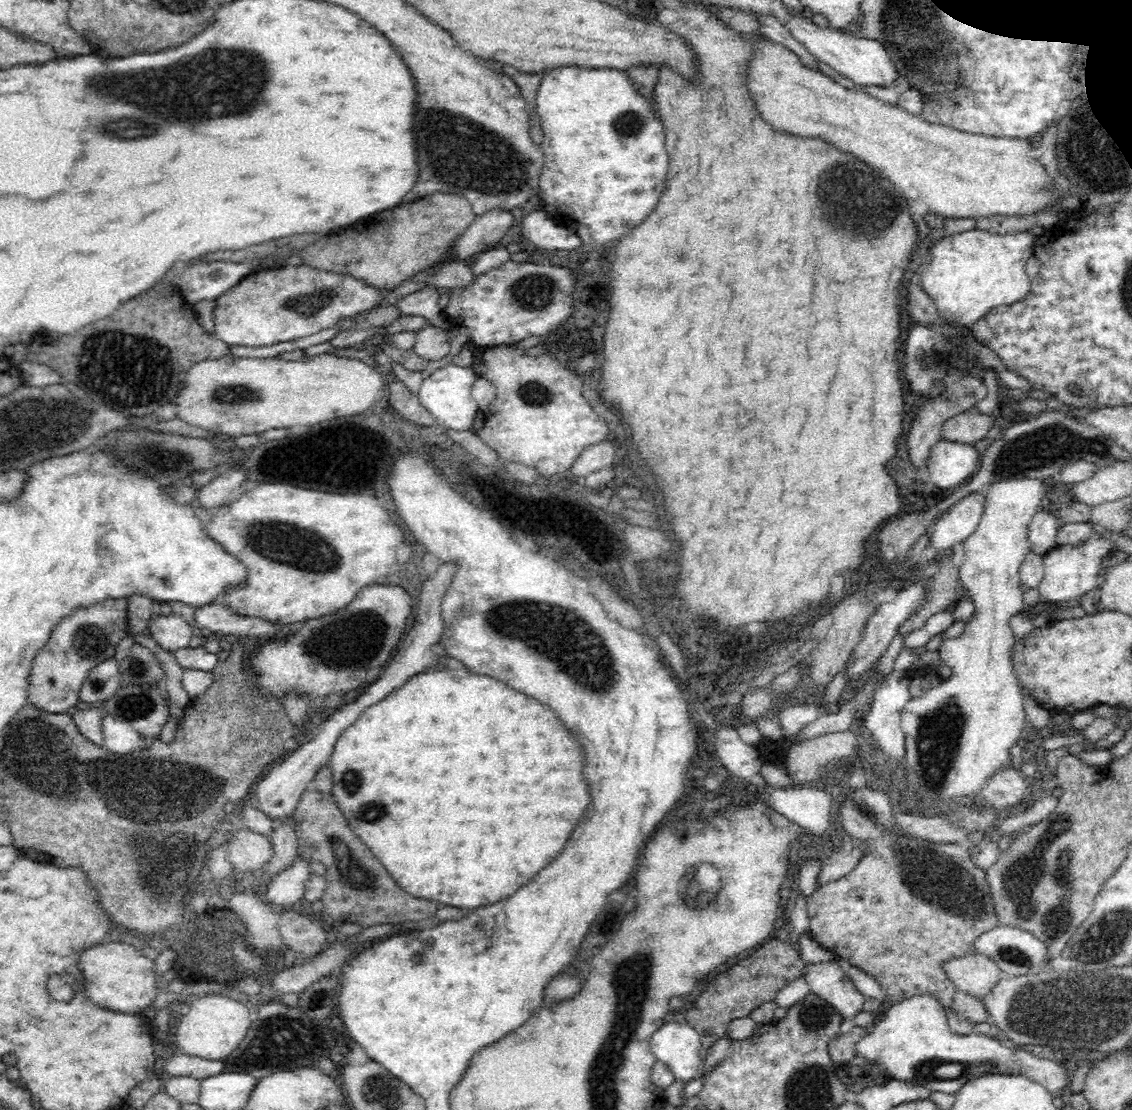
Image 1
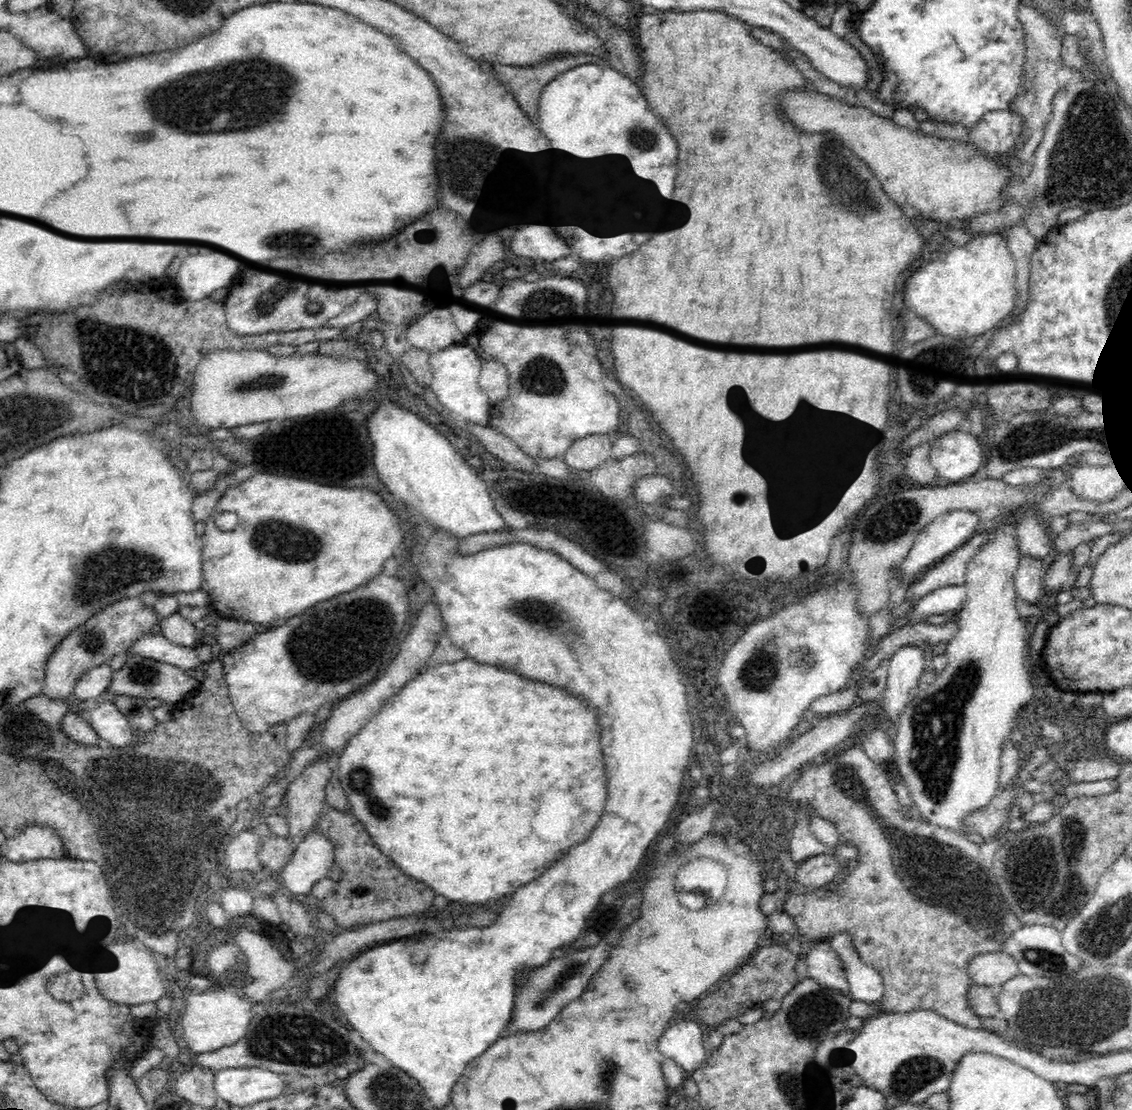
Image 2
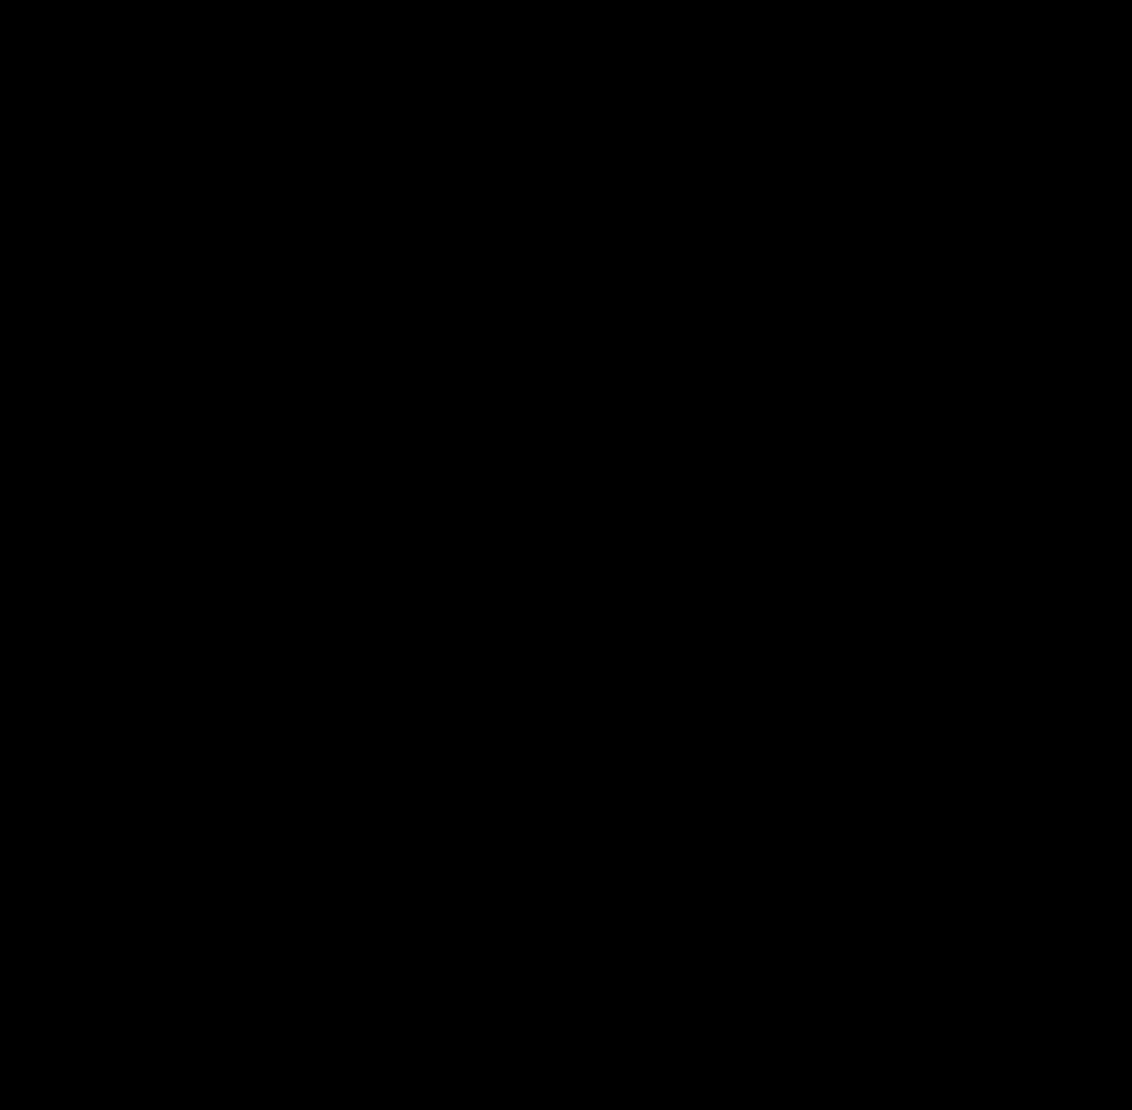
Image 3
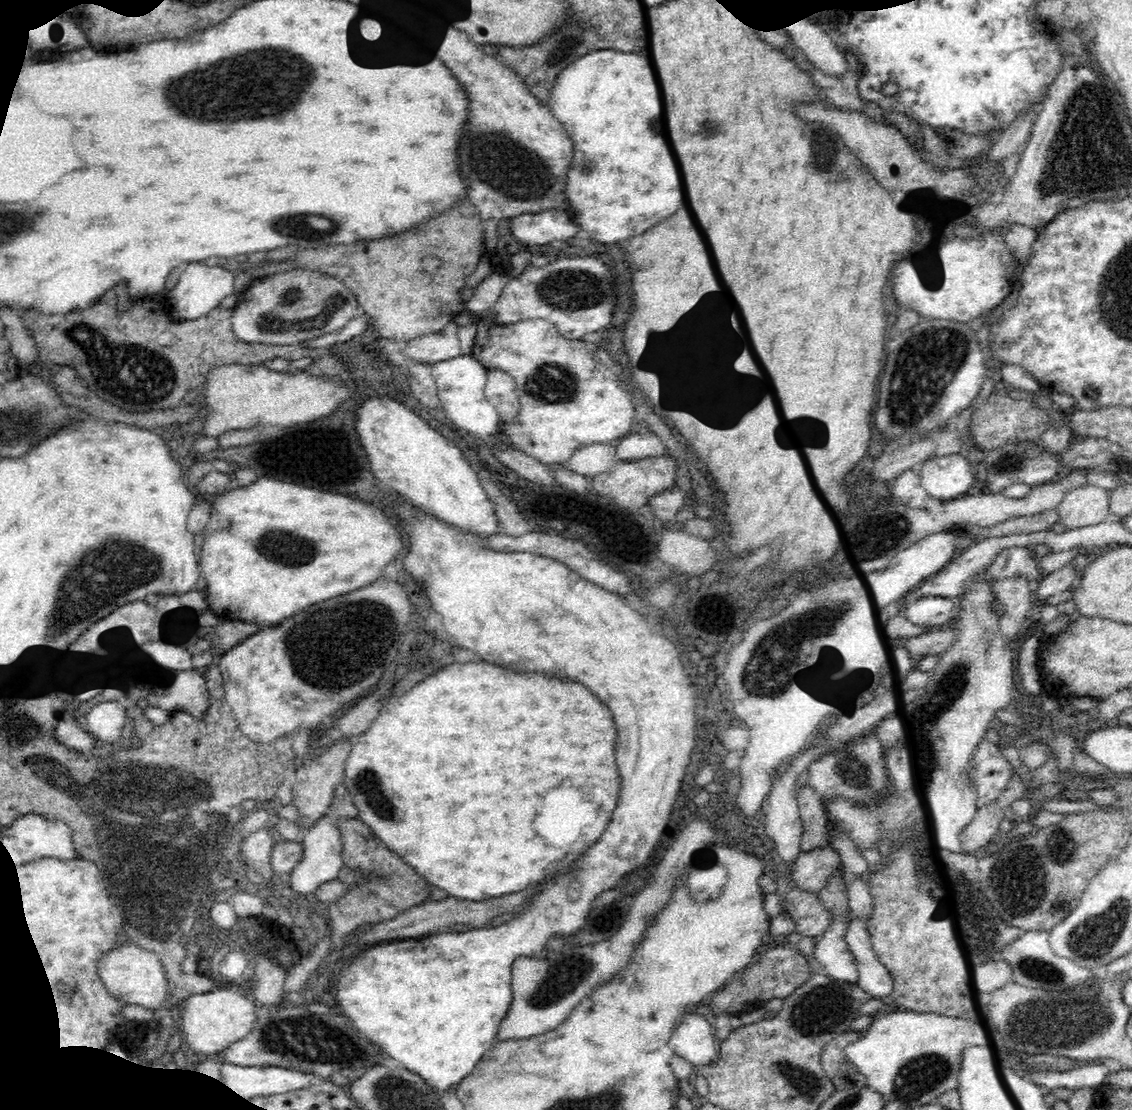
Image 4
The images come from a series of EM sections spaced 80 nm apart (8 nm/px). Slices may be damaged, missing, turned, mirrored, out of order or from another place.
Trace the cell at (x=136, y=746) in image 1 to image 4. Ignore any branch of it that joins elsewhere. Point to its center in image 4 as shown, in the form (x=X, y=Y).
(x=106, y=722)

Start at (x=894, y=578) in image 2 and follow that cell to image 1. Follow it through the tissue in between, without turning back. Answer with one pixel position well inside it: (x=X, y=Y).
(x=960, y=522)

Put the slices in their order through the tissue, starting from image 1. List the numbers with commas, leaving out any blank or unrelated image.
1, 2, 4

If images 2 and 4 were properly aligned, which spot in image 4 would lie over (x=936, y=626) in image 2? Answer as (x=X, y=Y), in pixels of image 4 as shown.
(x=921, y=639)

